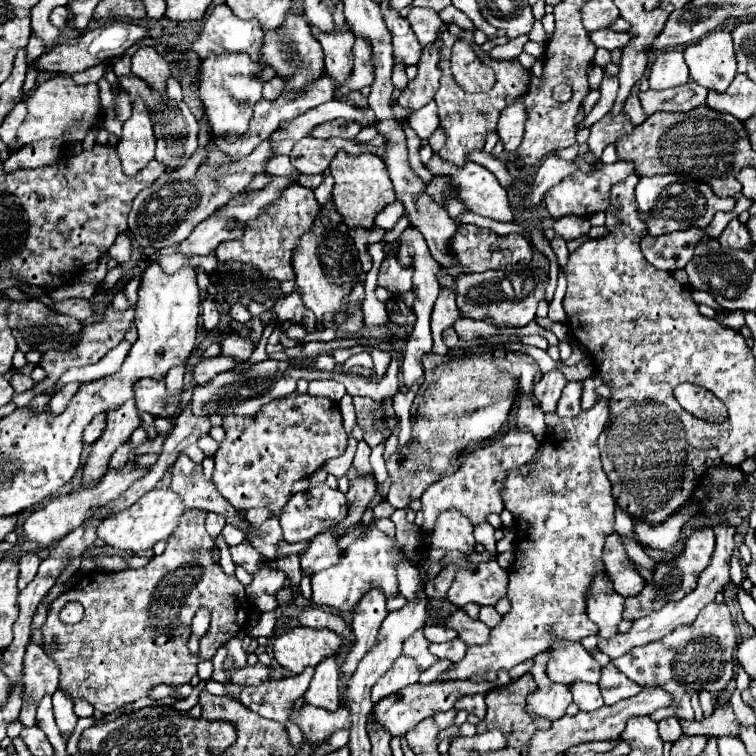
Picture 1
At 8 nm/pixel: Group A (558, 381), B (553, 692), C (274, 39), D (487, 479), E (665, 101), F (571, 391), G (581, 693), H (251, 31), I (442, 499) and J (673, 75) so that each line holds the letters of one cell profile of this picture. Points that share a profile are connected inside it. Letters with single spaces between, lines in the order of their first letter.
A
B
C
D I
E
F
G
H
J

